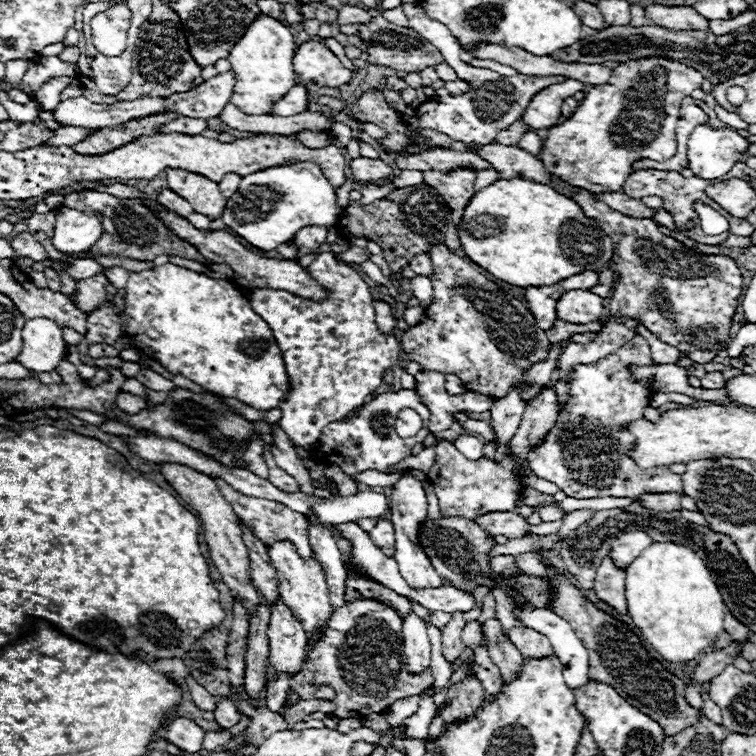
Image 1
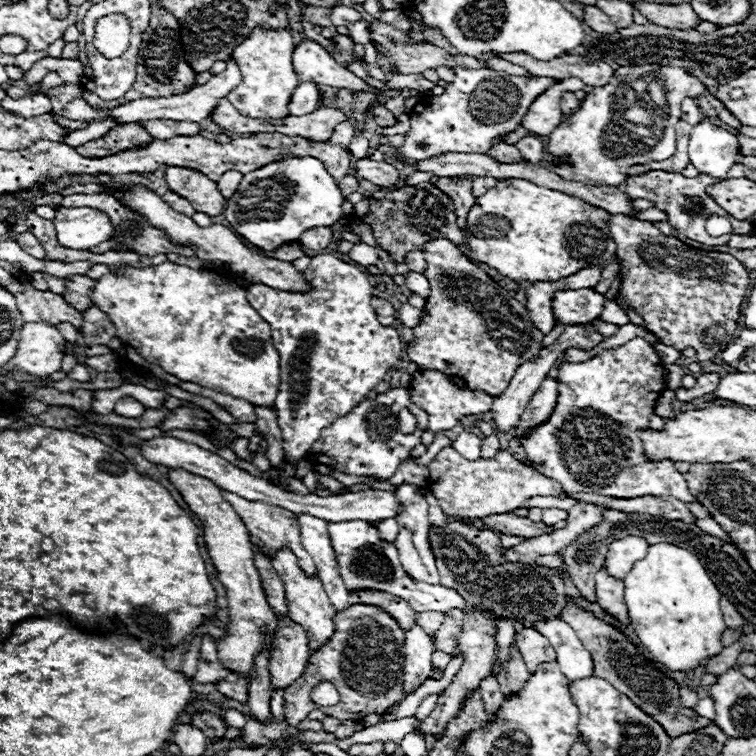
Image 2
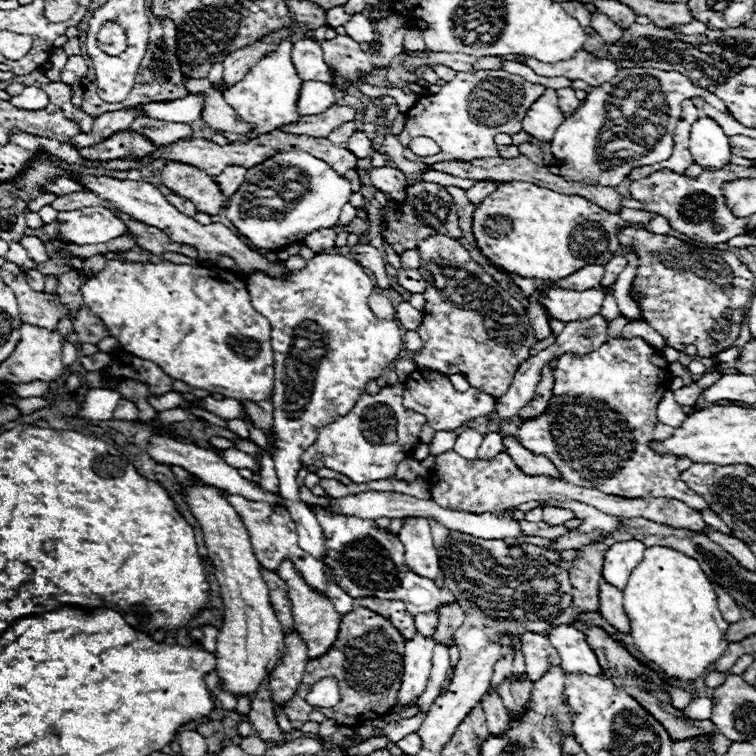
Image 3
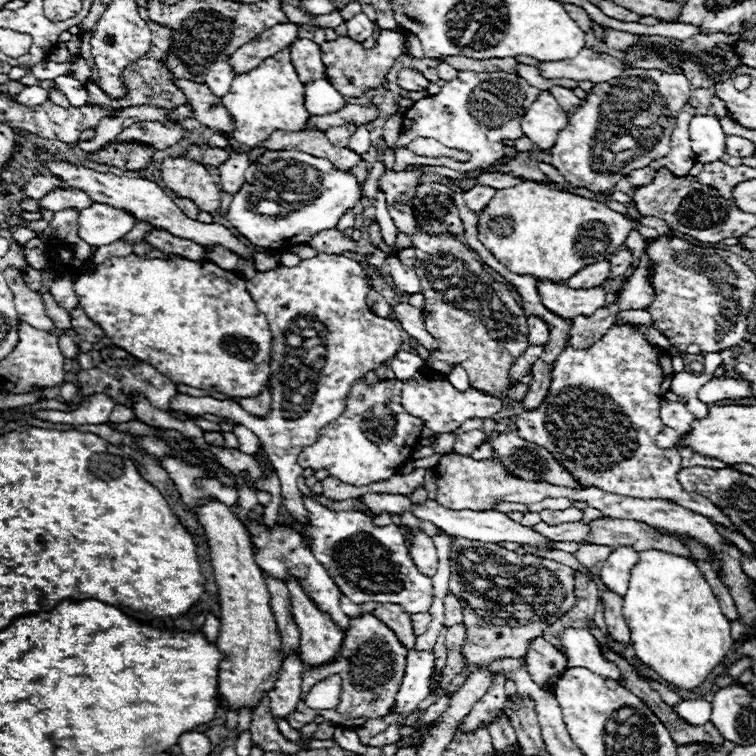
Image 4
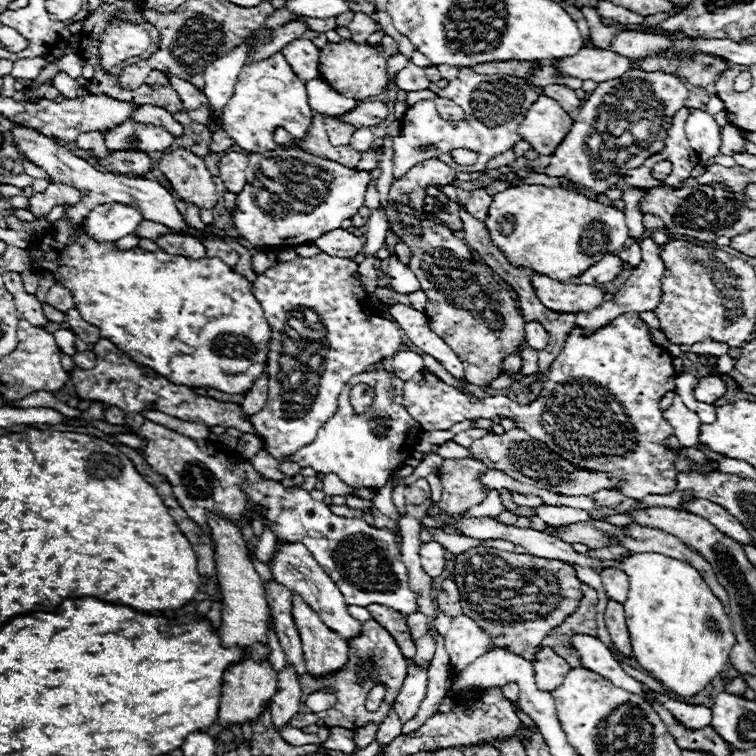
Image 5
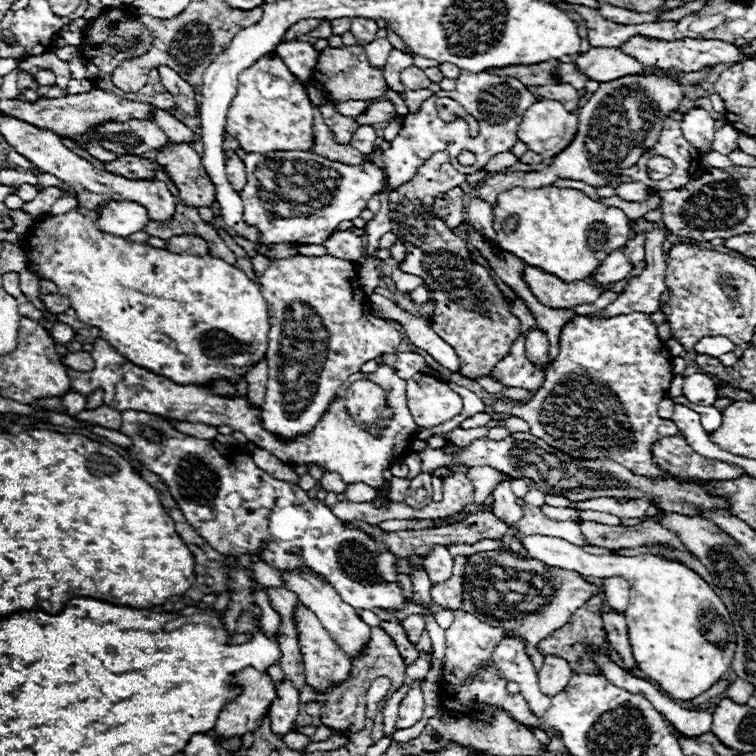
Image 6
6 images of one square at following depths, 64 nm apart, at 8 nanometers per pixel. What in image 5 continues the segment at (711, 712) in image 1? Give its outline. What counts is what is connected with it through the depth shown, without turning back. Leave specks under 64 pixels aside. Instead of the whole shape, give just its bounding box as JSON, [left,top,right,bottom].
[650,690,712,730]

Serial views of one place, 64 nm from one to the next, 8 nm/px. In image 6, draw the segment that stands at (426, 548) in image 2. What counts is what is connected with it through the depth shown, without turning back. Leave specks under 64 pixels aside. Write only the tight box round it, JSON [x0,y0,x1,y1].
[422,546,452,584]

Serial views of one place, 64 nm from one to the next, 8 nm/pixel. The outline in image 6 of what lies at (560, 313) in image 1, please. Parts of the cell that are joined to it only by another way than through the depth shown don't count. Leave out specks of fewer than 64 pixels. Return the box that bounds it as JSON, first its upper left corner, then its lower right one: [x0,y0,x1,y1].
[524,266,602,310]

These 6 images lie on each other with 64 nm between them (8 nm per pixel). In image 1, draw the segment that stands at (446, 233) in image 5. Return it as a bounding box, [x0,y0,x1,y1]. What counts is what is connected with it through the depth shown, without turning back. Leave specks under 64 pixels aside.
[348,158,552,400]

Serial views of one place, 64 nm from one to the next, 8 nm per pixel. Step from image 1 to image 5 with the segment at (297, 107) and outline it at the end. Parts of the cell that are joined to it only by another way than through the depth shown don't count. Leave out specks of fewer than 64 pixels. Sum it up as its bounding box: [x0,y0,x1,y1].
[306,78,356,116]

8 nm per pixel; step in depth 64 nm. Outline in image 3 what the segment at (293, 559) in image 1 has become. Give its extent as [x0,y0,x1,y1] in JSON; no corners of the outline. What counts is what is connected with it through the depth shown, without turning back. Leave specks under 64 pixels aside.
[276,560,340,658]

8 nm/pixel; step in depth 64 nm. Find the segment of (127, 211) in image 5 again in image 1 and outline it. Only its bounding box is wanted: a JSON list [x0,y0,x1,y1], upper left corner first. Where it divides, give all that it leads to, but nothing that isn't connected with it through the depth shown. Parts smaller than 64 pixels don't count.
[52,208,102,254]

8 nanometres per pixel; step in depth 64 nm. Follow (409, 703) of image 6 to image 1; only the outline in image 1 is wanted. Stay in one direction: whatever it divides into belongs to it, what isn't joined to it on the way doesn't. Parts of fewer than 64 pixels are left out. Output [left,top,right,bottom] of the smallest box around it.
[404,612,430,672]

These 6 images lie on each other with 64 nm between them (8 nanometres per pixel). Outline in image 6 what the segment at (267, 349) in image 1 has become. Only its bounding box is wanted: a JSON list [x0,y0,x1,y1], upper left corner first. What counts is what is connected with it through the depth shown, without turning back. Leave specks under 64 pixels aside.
[22,208,270,384]

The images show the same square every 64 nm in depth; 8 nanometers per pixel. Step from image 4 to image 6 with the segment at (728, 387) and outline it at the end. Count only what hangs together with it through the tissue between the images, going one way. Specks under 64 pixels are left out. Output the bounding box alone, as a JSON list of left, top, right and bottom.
[684,374,718,404]

